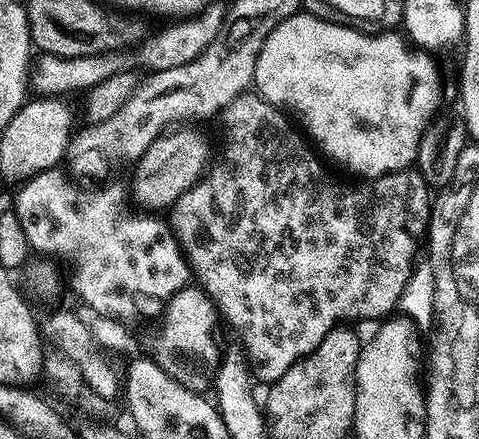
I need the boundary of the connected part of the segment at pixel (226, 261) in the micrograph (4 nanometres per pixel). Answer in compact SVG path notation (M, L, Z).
M247 92L233 98L224 114L235 126L234 134L238 137L230 142L231 170L222 170L219 174L207 173L192 189L184 192L172 207L172 213L174 213L172 229L188 255L193 273L197 279L199 276L202 280L201 287L217 303L221 315L227 318L242 336L244 342L242 344L252 367L253 377L259 383L273 384L280 380L280 376L284 376L284 372L288 372L288 368L292 368L292 364L296 364L302 358L307 358L318 347L320 340L324 340L324 336L328 336L328 332L332 332L335 326L350 320L346 318L382 320L395 313L394 305L401 300L402 293L404 298L410 285L410 276L414 273L416 265L414 257L418 254L418 237L421 234L423 237L427 233L430 224L432 190L426 185L421 174L413 169L397 170L395 174L385 174L369 180L350 180L354 182L345 182L344 179L329 174L326 171L327 163L315 153L311 143L296 129L295 123L279 107L270 105L257 93Z

